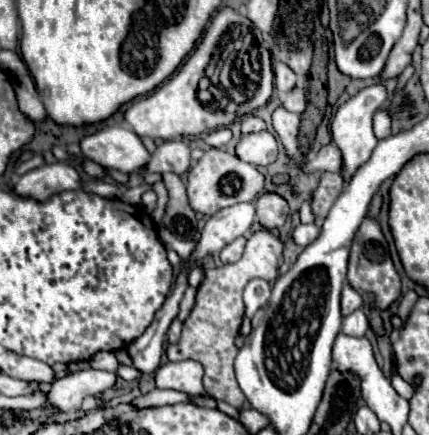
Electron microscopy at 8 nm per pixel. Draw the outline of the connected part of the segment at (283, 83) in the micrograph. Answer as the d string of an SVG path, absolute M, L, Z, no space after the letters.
M276 61L274 63L274 81L276 81L276 89L280 91L280 93L288 93L288 91L292 91L294 87L296 87L296 83L298 83L298 77L296 77L296 73L288 67L288 65L284 65L284 63L280 63L280 61Z

